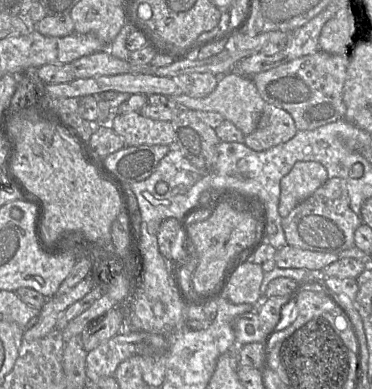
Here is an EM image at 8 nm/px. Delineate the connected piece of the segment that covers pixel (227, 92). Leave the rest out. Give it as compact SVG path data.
M228 72L221 76L215 90L206 97L193 98L181 94L171 96L169 100L174 100L194 111L217 112L221 114L225 120L232 122L244 136L255 131L266 104L251 77L239 74L239 72Z

